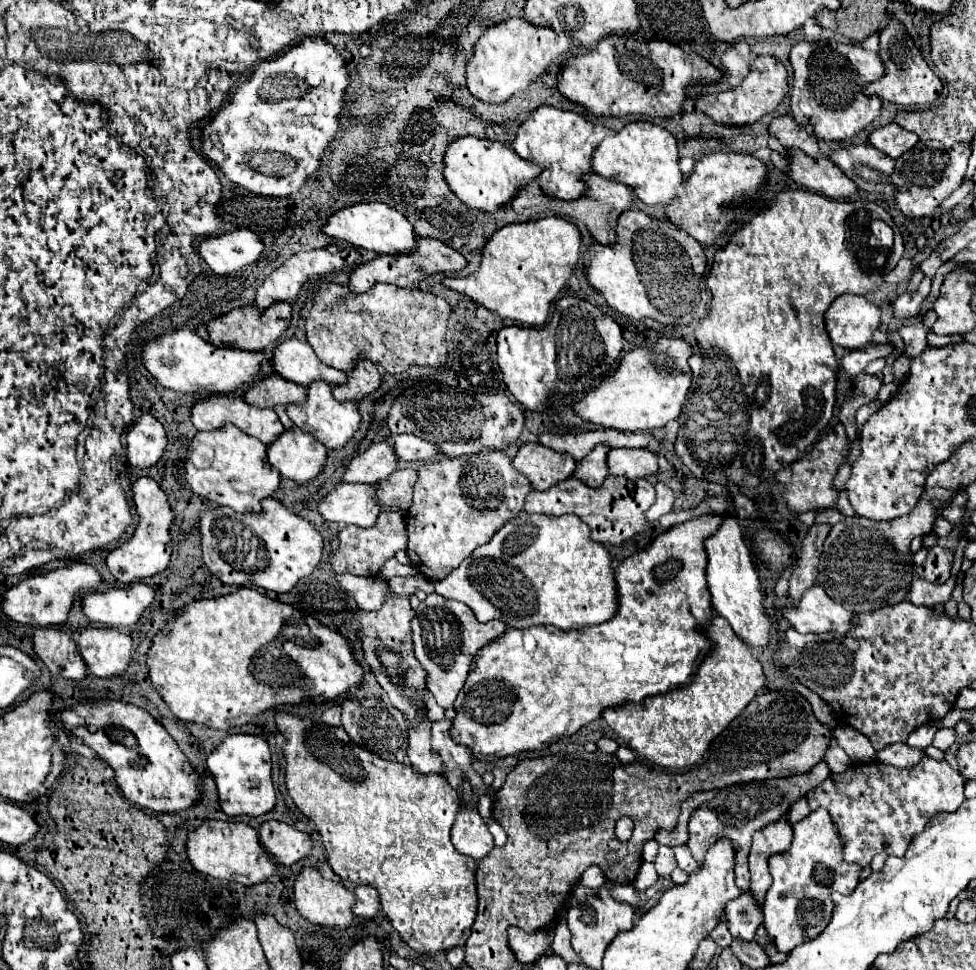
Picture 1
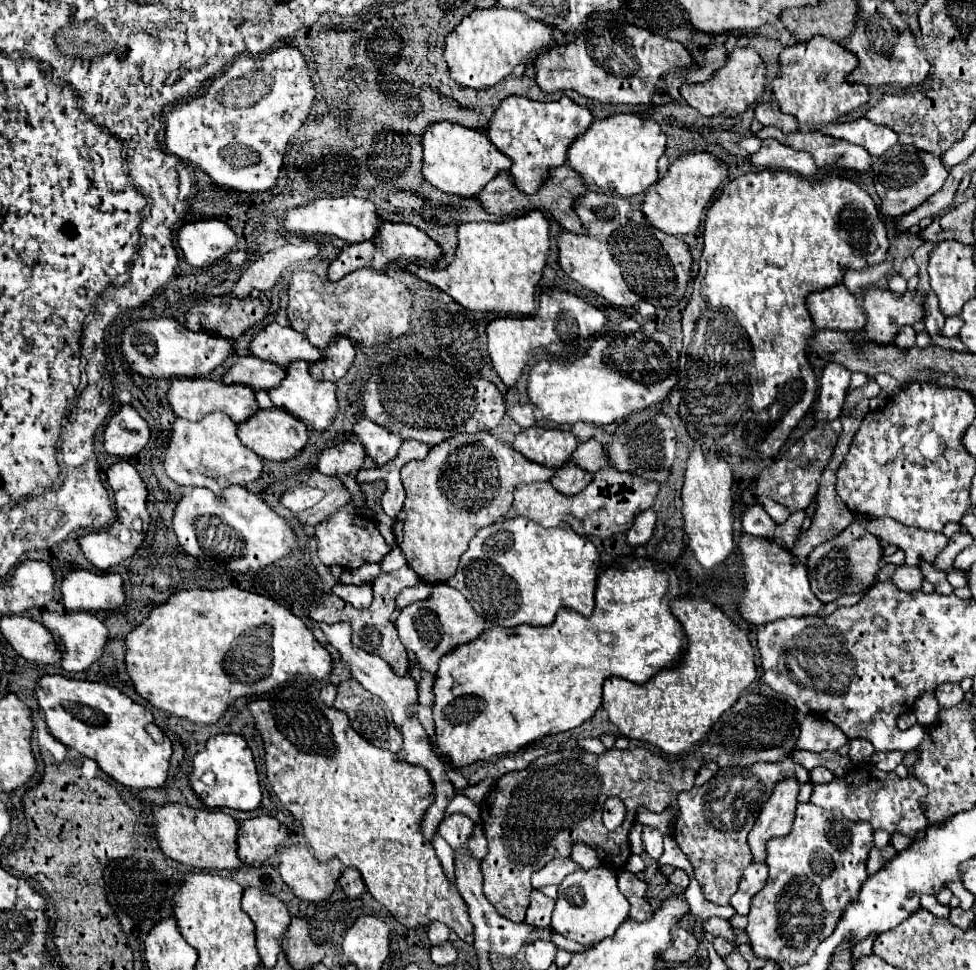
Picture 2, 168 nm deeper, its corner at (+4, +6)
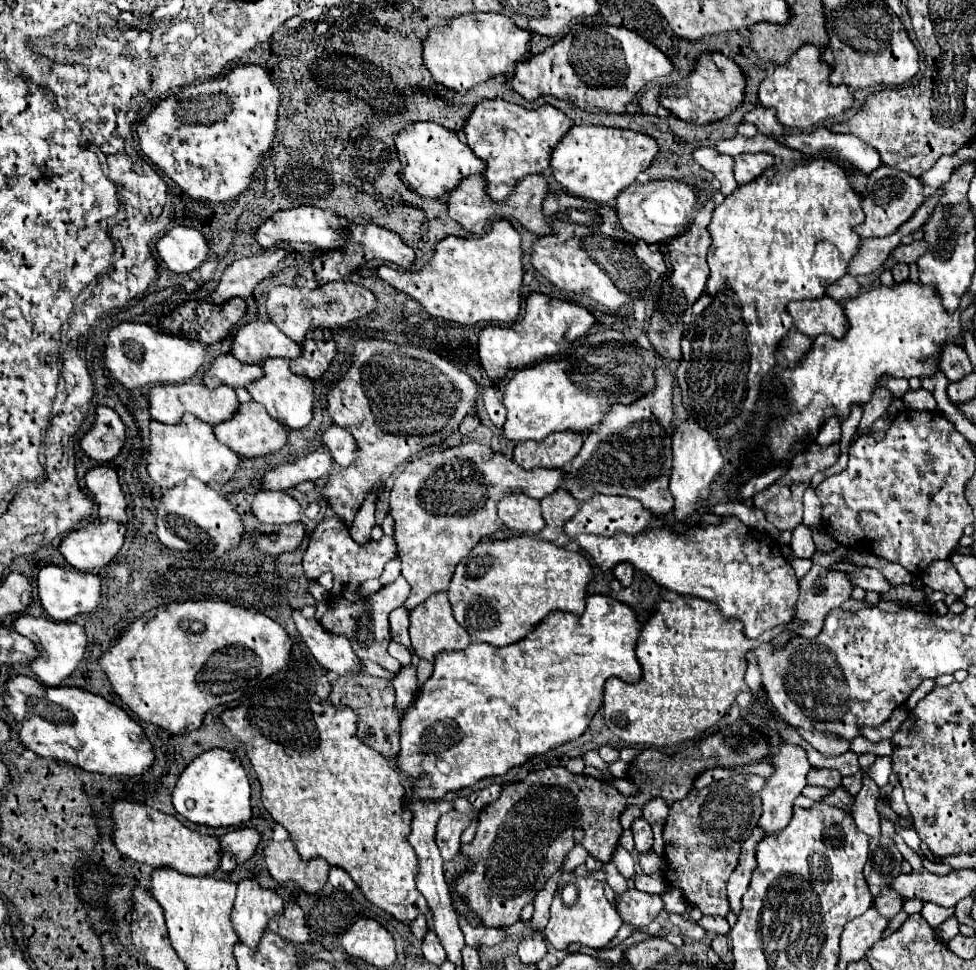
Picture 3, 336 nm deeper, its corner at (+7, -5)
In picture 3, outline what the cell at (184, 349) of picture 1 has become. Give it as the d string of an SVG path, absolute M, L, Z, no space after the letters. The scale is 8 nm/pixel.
M131 322L119 324L109 332L105 344L105 364L109 372L129 390L147 384L187 382L197 374L197 370L201 370L207 364L205 356L207 356L207 346L199 344L199 340L171 336L149 324L131 324Z

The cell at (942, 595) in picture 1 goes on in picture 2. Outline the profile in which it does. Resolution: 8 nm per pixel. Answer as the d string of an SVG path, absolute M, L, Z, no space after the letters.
M902 565L902 567L898 567L892 573L890 581L898 589L902 589L902 591L916 591L916 589L920 589L924 577L922 577L922 571L918 567L914 567L914 565Z

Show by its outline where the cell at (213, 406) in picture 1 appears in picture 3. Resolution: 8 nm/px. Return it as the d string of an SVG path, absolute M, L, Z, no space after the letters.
M163 384L163 386L155 386L149 392L149 412L153 416L153 420L163 422L163 424L179 424L183 414L195 414L197 418L209 422L209 424L221 424L225 420L229 420L239 408L239 400L233 388L215 388L209 390L207 386L199 386L199 384Z

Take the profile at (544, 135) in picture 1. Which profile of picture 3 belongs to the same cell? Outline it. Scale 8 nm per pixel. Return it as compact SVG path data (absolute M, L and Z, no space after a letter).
M481 100L469 116L463 132L469 148L487 162L483 176L487 180L487 194L491 200L507 200L523 176L547 170L555 146L563 140L571 126L573 120L555 106L527 110L505 100Z

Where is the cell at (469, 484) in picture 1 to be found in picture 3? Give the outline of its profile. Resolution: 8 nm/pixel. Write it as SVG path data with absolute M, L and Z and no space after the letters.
M465 442L459 446L445 448L441 452L427 454L423 458L411 460L403 472L395 478L391 496L389 496L389 514L395 520L395 542L401 560L401 572L405 580L411 584L411 594L405 602L407 608L415 608L425 602L429 596L437 592L447 592L455 566L477 546L483 538L495 534L503 528L503 522L497 516L497 502L513 492L525 492L531 498L541 500L551 494L565 480L563 468L519 468L511 458L501 452L495 452L491 446L483 446L479 442Z

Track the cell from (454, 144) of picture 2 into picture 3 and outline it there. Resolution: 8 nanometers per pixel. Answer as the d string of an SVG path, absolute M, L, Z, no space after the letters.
M415 122L403 128L395 136L395 144L401 158L401 180L425 198L447 198L451 190L455 190L461 180L471 174L483 174L487 168L485 160L473 154L473 150L457 138L455 132L435 124L435 122Z

